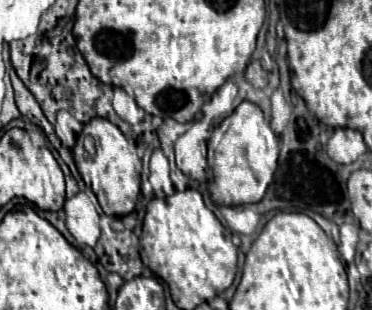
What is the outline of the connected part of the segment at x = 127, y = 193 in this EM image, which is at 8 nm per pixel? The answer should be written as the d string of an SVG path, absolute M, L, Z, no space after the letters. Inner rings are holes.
M94 118L84 126L84 134L90 134L96 140L96 156L91 156L84 149L83 137L77 138L72 149L77 169L85 184L94 190L98 202L102 204L104 214L108 216L126 216L134 210L136 198L140 194L140 174L142 174L142 160L138 158L138 144L136 140L124 136L118 126L104 118Z

